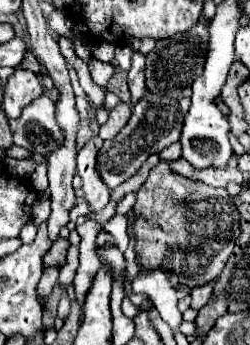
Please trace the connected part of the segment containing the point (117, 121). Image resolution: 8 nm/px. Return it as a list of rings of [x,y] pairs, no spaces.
[[[117,103],[113,109],[109,109],[109,119],[105,125],[99,127],[99,137],[105,141],[105,139],[113,139],[125,125],[127,125],[127,119],[131,115],[131,107],[127,103]]]

